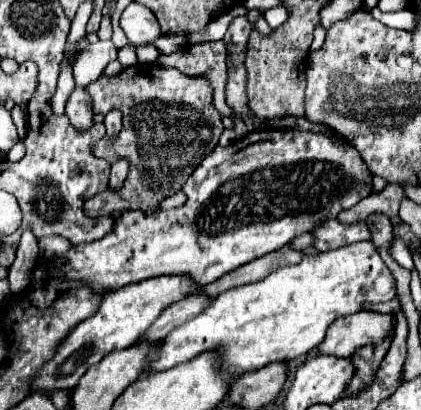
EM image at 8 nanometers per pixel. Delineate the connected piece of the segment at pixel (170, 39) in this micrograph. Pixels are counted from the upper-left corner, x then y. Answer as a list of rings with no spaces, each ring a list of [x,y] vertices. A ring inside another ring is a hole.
[[[171,34],[163,35],[158,40],[156,40],[156,47],[161,49],[160,51],[164,54],[171,54],[180,50],[180,48],[185,48],[187,45],[185,36]],[[161,45],[161,46],[159,46]]]

